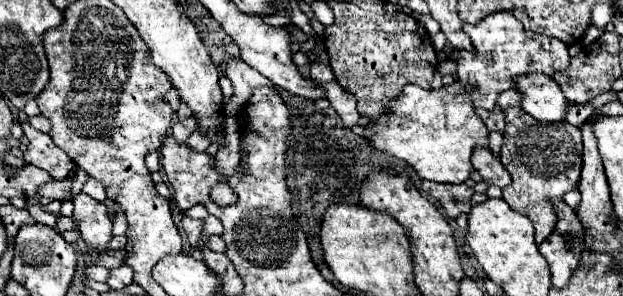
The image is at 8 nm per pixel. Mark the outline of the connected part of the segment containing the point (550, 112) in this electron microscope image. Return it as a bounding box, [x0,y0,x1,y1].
[515,74,569,122]

